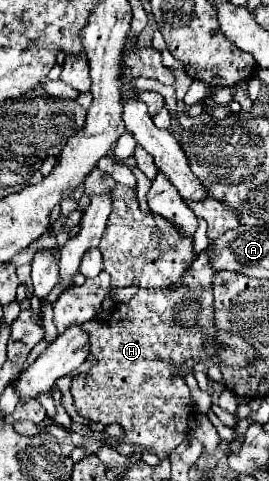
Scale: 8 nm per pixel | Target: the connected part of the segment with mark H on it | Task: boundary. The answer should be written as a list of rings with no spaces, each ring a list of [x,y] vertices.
[[[204,250],[204,252],[192,262],[192,266],[188,268],[186,278],[184,278],[184,284],[182,284],[178,290],[138,290],[136,296],[134,296],[130,302],[116,306],[116,310],[112,312],[112,316],[110,316],[106,322],[104,322],[104,320],[102,320],[102,322],[90,320],[90,322],[84,324],[84,330],[90,334],[90,348],[92,348],[88,360],[90,360],[90,362],[96,362],[96,364],[92,366],[92,370],[90,370],[86,376],[76,376],[76,378],[72,380],[70,392],[72,392],[72,396],[74,396],[76,410],[78,410],[80,416],[84,416],[84,418],[88,418],[88,420],[92,420],[92,422],[100,422],[100,424],[104,424],[104,426],[108,426],[108,424],[120,424],[120,426],[124,428],[124,438],[122,438],[122,440],[110,440],[110,442],[108,442],[110,448],[116,448],[116,446],[122,444],[122,442],[130,442],[130,444],[138,444],[138,446],[142,446],[144,450],[150,450],[150,452],[158,454],[158,452],[172,452],[178,444],[182,444],[182,442],[188,438],[188,416],[190,416],[190,412],[192,412],[192,398],[190,398],[190,388],[188,388],[186,382],[184,382],[184,376],[174,374],[174,368],[176,368],[178,364],[192,368],[188,362],[194,362],[194,364],[196,364],[196,362],[200,362],[200,360],[214,360],[214,358],[208,358],[208,354],[204,352],[202,334],[210,334],[210,336],[217,335],[217,338],[222,338],[222,340],[225,338],[225,342],[228,340],[228,336],[234,336],[233,333],[214,330],[212,278],[214,278],[214,272],[212,272],[212,266],[208,264],[208,256],[206,256],[206,250]]]

